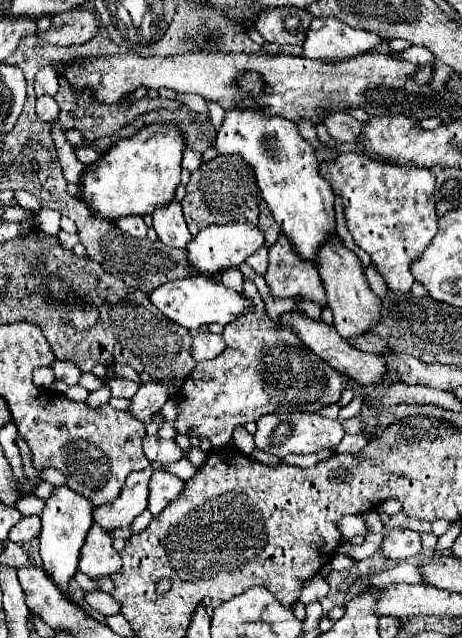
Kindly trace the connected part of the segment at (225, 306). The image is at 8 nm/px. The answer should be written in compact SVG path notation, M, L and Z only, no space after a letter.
M193 276L187 280L175 280L175 282L167 282L159 288L155 288L149 294L151 302L173 322L177 322L179 326L193 330L211 322L219 322L219 324L229 324L235 316L239 316L243 310L249 308L249 302L245 300L243 294L225 288L221 282L215 282L211 278L205 276Z

